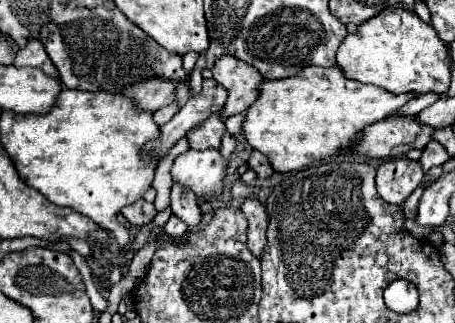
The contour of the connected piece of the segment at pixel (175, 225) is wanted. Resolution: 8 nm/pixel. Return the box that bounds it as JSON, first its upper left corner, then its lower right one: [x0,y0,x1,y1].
[164,215,188,237]

